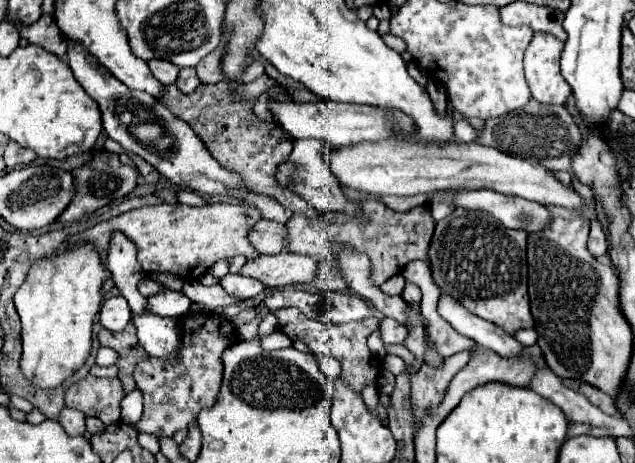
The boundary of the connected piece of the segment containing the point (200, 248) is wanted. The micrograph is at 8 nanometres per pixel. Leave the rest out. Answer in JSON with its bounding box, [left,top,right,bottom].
[76,203,260,281]

